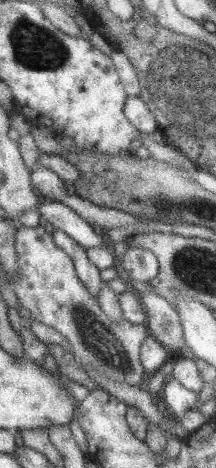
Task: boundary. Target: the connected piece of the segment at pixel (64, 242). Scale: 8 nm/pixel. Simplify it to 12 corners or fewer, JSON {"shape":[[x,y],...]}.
{"shape":[[61,229],[50,230],[55,245],[72,258],[80,281],[98,300],[104,281],[86,250]]}

